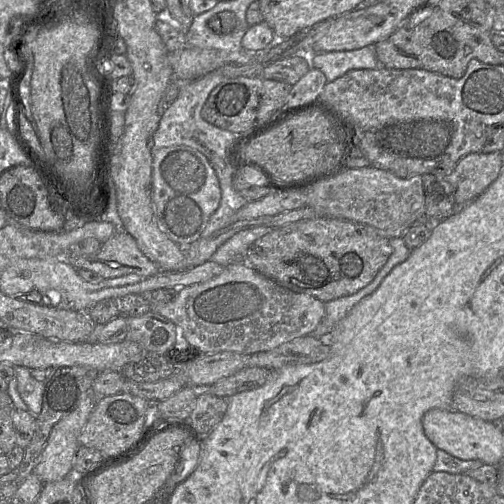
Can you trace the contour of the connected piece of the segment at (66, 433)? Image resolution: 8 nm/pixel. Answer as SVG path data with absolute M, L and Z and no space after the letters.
M91 393L76 408L52 428L33 473L42 483L55 482L73 475L73 463L79 446L79 436L98 397Z

